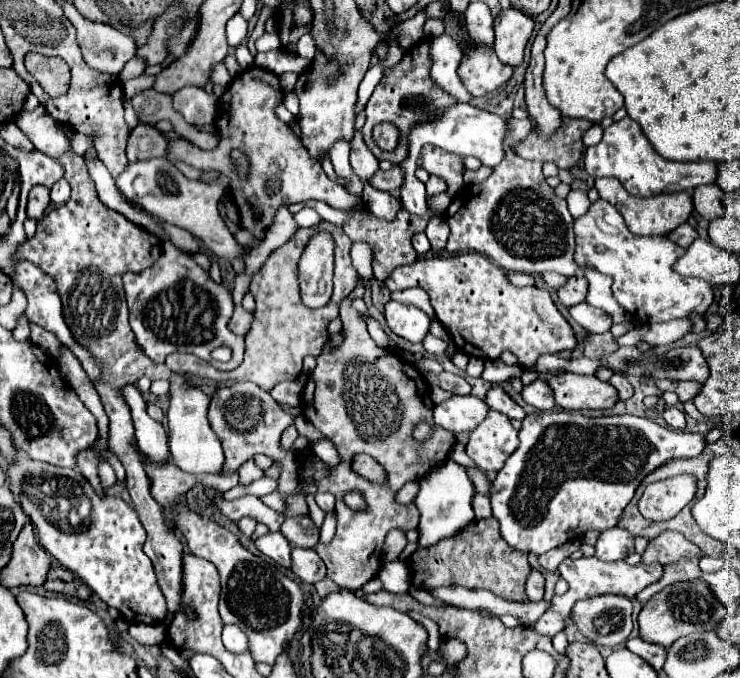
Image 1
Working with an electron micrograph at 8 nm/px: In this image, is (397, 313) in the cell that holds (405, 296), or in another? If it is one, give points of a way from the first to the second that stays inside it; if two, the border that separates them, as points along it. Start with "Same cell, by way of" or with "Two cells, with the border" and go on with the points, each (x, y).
Two cells, with the border (391, 299), (405, 305), (417, 306), (420, 310), (426, 312), (433, 321)

